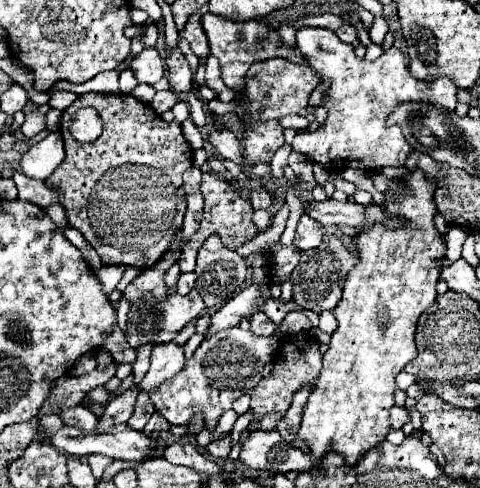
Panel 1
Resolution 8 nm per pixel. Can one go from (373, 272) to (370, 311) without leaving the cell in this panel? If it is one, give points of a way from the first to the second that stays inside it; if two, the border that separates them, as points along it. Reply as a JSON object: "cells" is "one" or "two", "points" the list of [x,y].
{"cells":"one","points":[[373,292]]}

